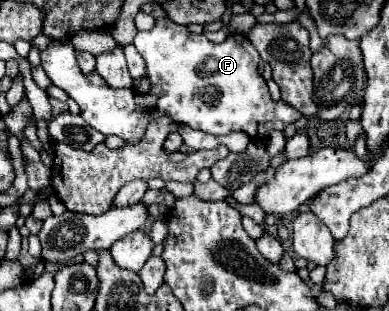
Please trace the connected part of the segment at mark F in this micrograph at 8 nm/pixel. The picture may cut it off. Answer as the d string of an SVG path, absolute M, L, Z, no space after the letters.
M161 18L153 30L137 32L133 44L147 64L151 88L146 93L111 88L97 72L83 74L71 42L51 42L41 52L43 70L51 82L65 90L81 106L81 118L105 136L115 134L125 142L137 142L151 120L167 115L207 134L247 132L251 140L265 142L271 130L283 130L301 118L301 112L283 100L271 100L265 78L257 68L259 54L243 34L231 34L225 42L213 44L203 34L193 34L187 26Z

